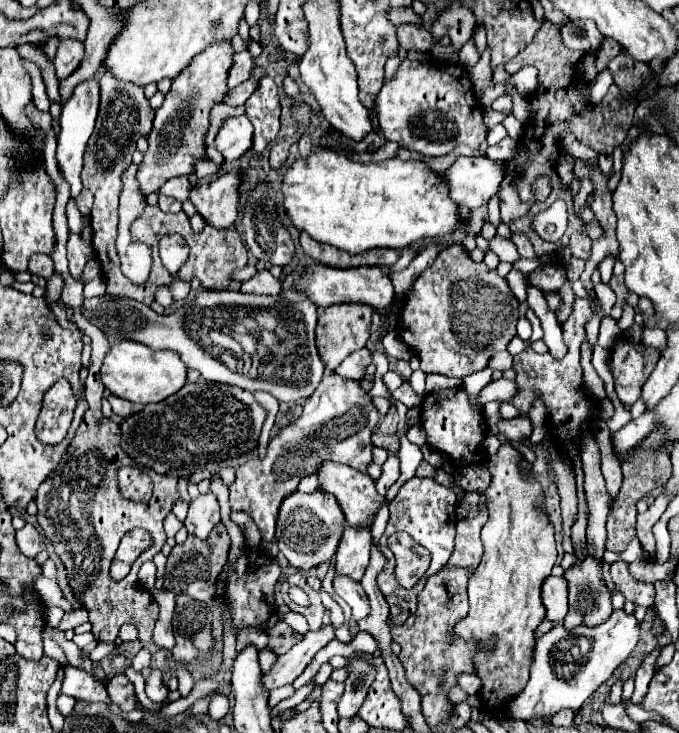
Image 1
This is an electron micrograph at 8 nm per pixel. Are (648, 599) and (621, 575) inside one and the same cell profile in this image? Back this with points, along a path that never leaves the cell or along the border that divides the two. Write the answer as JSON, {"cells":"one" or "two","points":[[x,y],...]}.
{"cells":"one","points":[[644,592]]}

